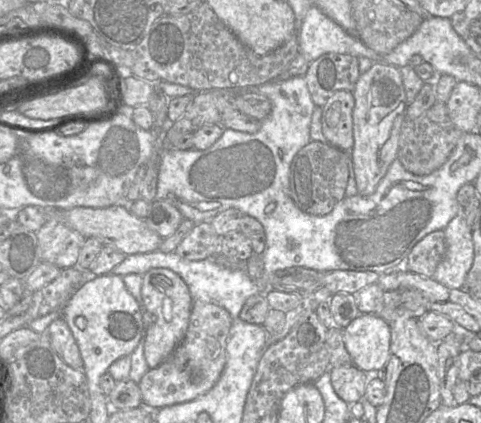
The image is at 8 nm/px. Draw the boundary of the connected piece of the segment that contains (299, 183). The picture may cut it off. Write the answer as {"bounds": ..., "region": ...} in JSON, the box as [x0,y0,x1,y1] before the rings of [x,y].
{"bounds":[289,141,348,216],"region":[[[311,141],[298,151],[291,162],[289,195],[301,211],[314,216],[325,216],[346,197],[348,178],[345,153],[329,144]]]}

